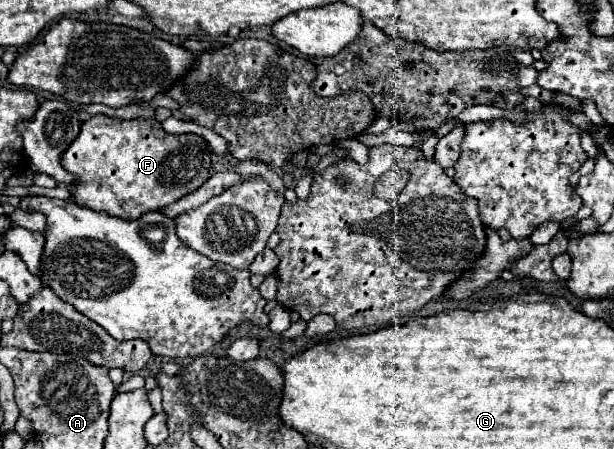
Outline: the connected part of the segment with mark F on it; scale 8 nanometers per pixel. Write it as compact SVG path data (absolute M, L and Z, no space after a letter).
M96 114L82 124L80 134L62 154L62 166L68 172L78 172L78 182L72 186L72 202L80 208L108 212L110 216L140 218L146 212L162 210L172 202L198 190L212 174L212 160L208 154L208 142L196 134L168 134L154 118L120 120L104 114Z

